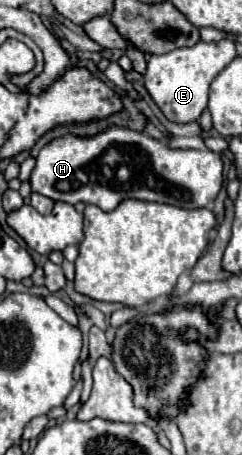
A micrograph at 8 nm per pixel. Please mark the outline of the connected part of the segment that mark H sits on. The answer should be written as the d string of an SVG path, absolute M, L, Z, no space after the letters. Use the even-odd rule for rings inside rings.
M107 126L95 136L65 134L37 154L31 188L55 202L85 202L111 212L125 198L161 202L179 208L205 208L223 186L223 162L217 152L171 148L143 132Z

